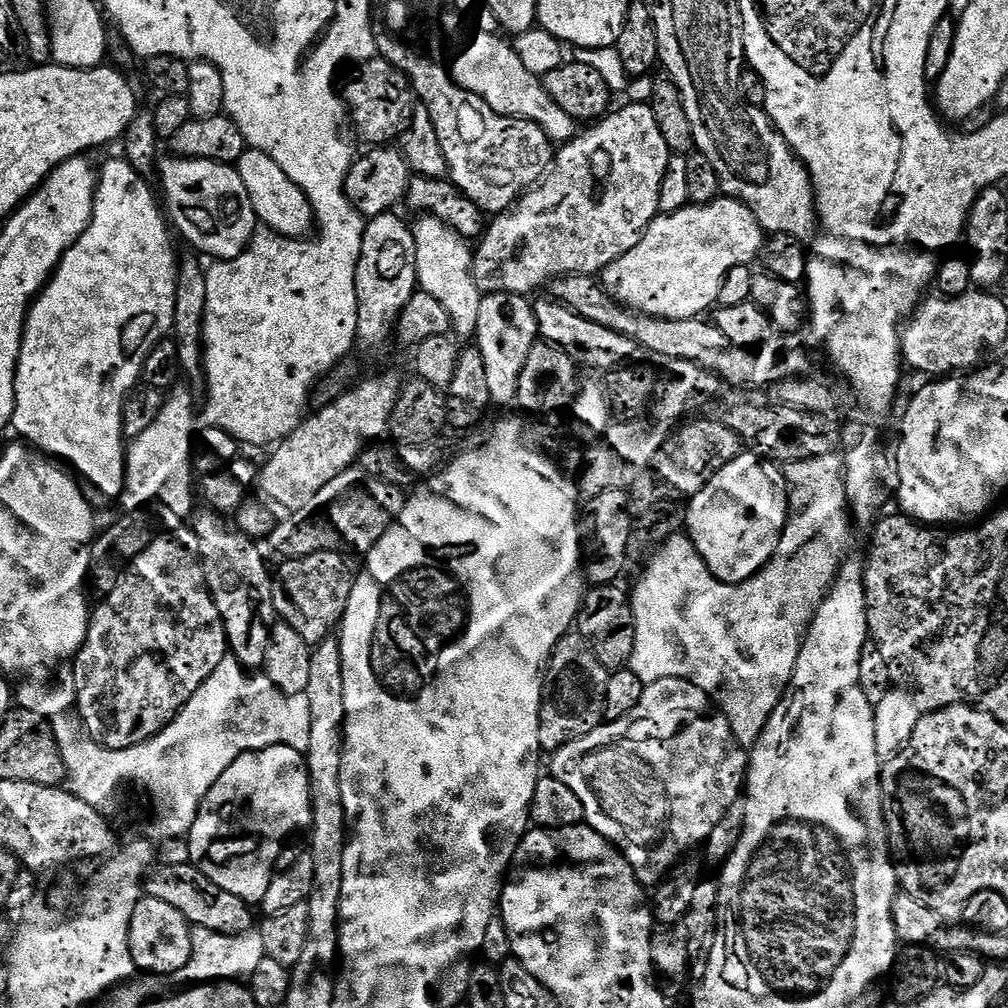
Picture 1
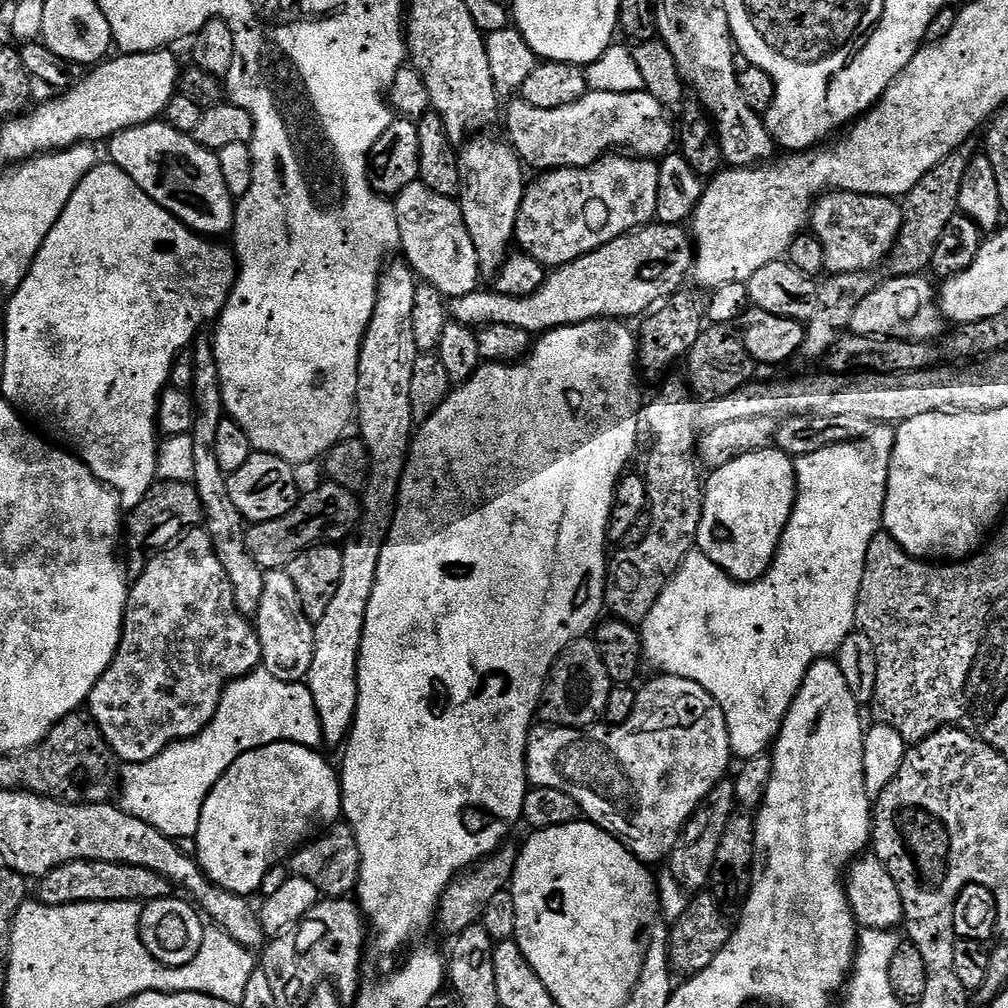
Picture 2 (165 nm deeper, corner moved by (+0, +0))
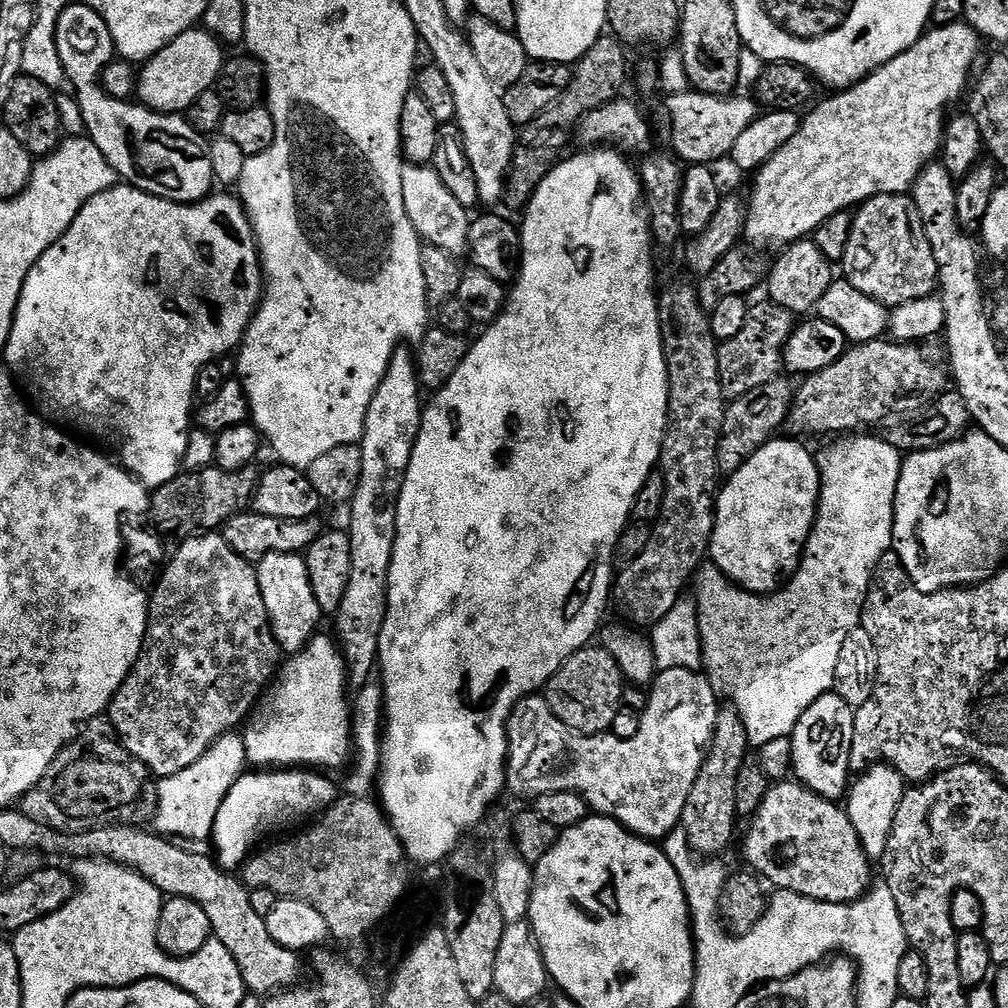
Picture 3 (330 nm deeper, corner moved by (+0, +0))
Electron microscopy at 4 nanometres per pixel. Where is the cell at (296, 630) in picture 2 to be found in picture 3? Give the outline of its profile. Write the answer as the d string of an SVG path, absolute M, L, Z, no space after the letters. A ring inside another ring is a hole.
M281 552L266 554L255 565L255 570L258 586L262 590L262 602L266 602L268 621L272 623L272 633L278 642L281 653L295 654L300 652L310 643L313 636L317 635L319 628L316 627L320 624L320 612L322 612L322 606L310 586L310 574L306 570L306 562L303 555L294 552L290 554L282 554Z

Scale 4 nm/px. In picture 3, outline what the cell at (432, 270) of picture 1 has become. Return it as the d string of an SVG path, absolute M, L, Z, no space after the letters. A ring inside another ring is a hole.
M408 164L402 174L402 198L406 202L406 214L424 244L433 244L453 254L460 254L460 251L463 253L467 249L469 209L462 207L458 198L454 198L454 194L450 194L450 190L446 190L446 186L442 182L442 178L438 178L435 168L423 164Z

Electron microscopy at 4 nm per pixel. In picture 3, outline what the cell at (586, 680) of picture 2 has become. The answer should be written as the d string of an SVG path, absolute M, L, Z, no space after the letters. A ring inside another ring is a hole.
M601 646L580 648L561 666L546 685L546 699L552 713L573 732L582 736L607 733L614 722L614 714L625 703L626 679L618 662Z

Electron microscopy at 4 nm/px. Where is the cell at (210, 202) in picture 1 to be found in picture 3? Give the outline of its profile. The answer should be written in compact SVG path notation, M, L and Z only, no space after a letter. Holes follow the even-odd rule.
M73 2L69 8L62 10L56 23L56 59L62 62L67 83L72 83L76 91L76 104L80 107L80 116L84 119L83 131L88 139L98 146L98 150L102 150L106 162L114 166L117 177L131 187L141 188L152 196L172 200L175 204L197 204L205 200L214 188L205 137L198 135L183 115L154 112L136 102L110 98L104 89L102 77L104 68L116 55L116 44L110 30L95 10L83 2Z

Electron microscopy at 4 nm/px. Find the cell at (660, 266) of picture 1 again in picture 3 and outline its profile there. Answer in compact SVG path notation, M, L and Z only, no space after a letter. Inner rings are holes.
M967 22L959 24L951 24L950 26L942 26L941 28L933 27L931 30L925 31L918 42L914 42L914 46L910 46L910 50L906 50L902 54L898 54L898 58L894 58L890 62L886 62L877 72L871 72L865 80L859 80L853 84L851 88L845 88L832 94L829 100L824 100L812 113L801 119L800 128L794 134L794 138L790 138L790 142L786 142L786 146L782 146L782 150L778 150L769 160L761 166L755 173L756 181L752 184L752 197L747 197L748 217L744 223L743 239L747 241L753 249L772 248L775 244L779 246L787 246L793 244L796 240L802 240L811 237L818 226L822 226L822 222L826 222L826 218L830 218L839 212L847 212L855 209L864 203L865 200L874 198L875 196L895 196L904 194L915 184L918 174L927 164L933 163L937 159L940 146L944 143L944 125L946 123L946 115L944 111L959 98L965 95L966 89L970 84L970 77L973 75L972 67L976 64L976 59L980 56L980 44L982 45L982 37Z

